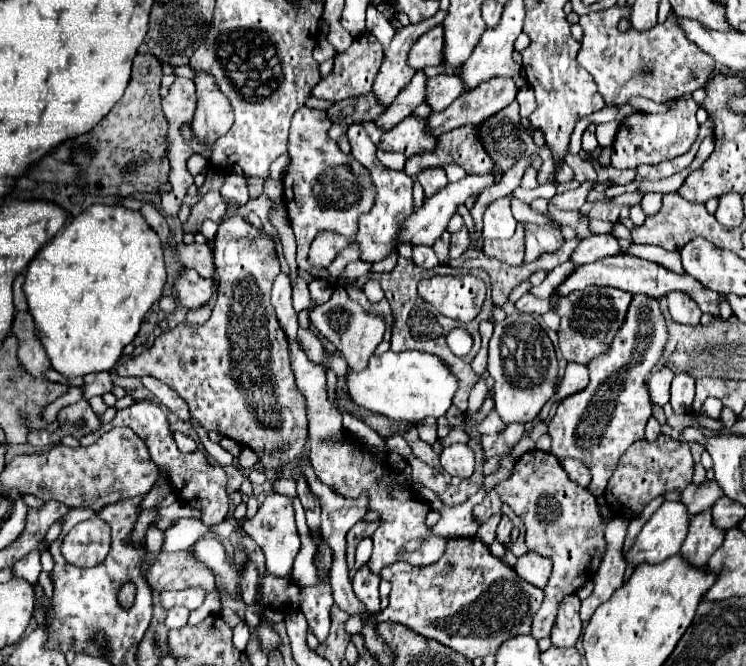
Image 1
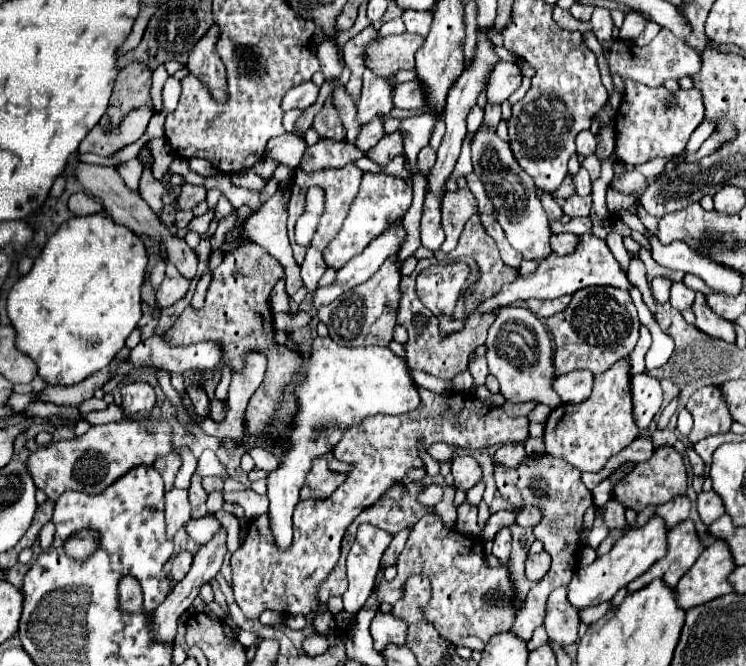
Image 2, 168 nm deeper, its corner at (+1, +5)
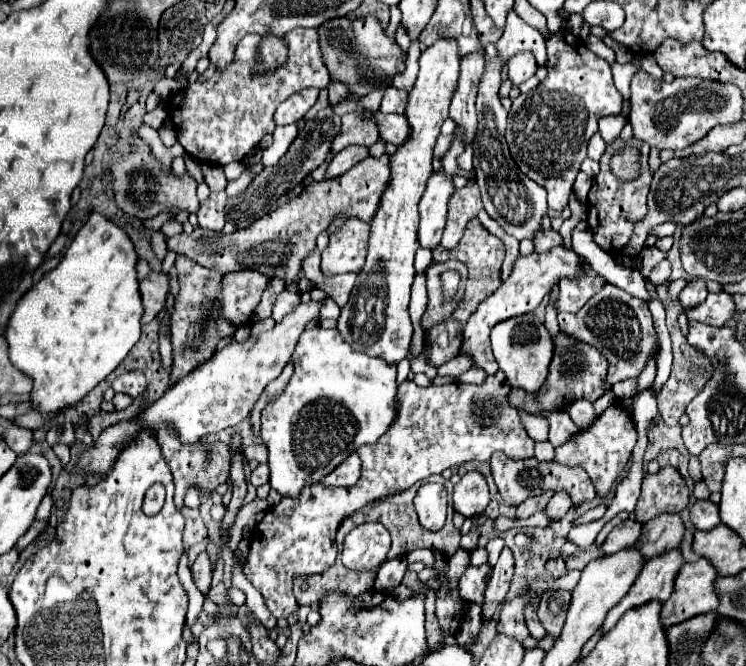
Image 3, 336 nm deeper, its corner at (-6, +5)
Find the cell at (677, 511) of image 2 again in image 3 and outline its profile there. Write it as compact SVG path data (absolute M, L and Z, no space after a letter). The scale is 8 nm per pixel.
M660 513L660 517L654 517L652 521L644 523L640 541L636 547L642 551L646 559L652 559L668 549L674 549L680 545L684 535L684 523L678 513Z

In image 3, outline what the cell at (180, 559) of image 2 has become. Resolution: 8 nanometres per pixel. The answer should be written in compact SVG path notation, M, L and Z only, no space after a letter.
M200 553L196 557L196 561L192 563L192 579L196 583L196 587L204 593L204 597L208 597L210 591L210 579L212 579L212 571L210 571L210 559L206 553Z

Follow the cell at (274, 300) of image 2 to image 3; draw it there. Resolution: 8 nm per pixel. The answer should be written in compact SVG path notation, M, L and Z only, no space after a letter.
M388 155L382 157L366 157L358 165L354 165L348 173L324 179L310 187L304 187L300 197L288 199L284 205L274 209L272 213L256 219L252 225L238 229L230 235L220 235L202 227L196 227L194 233L176 235L166 239L168 249L192 257L192 261L200 263L218 273L230 273L240 269L256 269L266 275L276 275L286 281L286 285L294 283L302 271L302 261L314 251L316 237L328 227L328 223L338 215L346 213L348 217L360 217L370 221L380 205L380 197L390 181L390 165Z

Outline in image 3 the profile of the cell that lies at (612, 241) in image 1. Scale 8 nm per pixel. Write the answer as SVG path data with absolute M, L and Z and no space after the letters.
M542 229L542 231L536 233L534 245L536 245L536 253L544 253L548 249L554 249L556 245L564 245L564 239L562 239L562 235L558 231L552 231L552 229L544 231Z

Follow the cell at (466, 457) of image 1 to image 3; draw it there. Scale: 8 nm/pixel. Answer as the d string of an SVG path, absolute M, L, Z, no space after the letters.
M476 469L464 473L460 483L454 485L452 501L454 501L454 509L468 519L476 513L482 513L490 501L486 477Z

